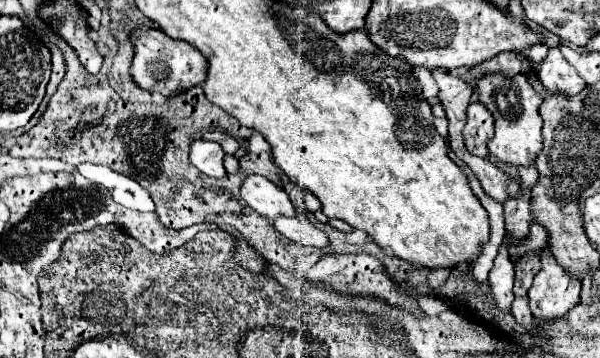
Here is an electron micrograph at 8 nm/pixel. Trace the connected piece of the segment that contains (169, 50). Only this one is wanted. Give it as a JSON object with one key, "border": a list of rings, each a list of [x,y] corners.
{"border":[[[139,26],[133,30],[131,36],[133,36],[131,40],[133,40],[135,56],[133,56],[129,74],[141,90],[161,92],[163,96],[177,96],[197,84],[205,82],[207,62],[205,62],[205,56],[201,56],[201,52],[195,50],[193,46],[189,46],[181,40],[173,40],[165,32],[151,28],[151,26]]]}

